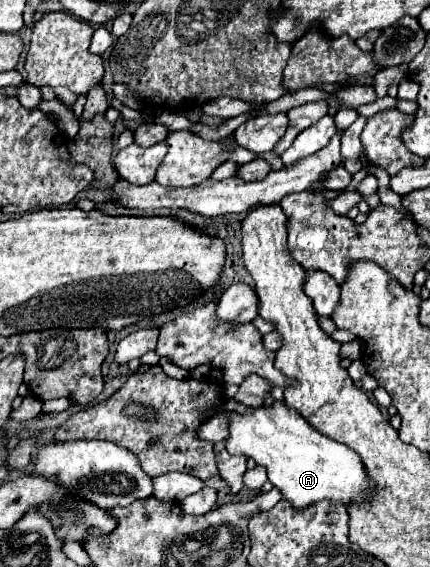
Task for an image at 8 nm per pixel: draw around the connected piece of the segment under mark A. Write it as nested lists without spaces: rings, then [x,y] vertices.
[[[277,401],[273,407],[259,407],[253,415],[235,413],[231,419],[231,435],[227,437],[227,451],[233,455],[245,455],[267,467],[269,481],[283,493],[295,509],[305,509],[319,501],[349,505],[365,505],[375,497],[377,485],[365,473],[361,457],[321,433],[317,433],[297,411]]]

